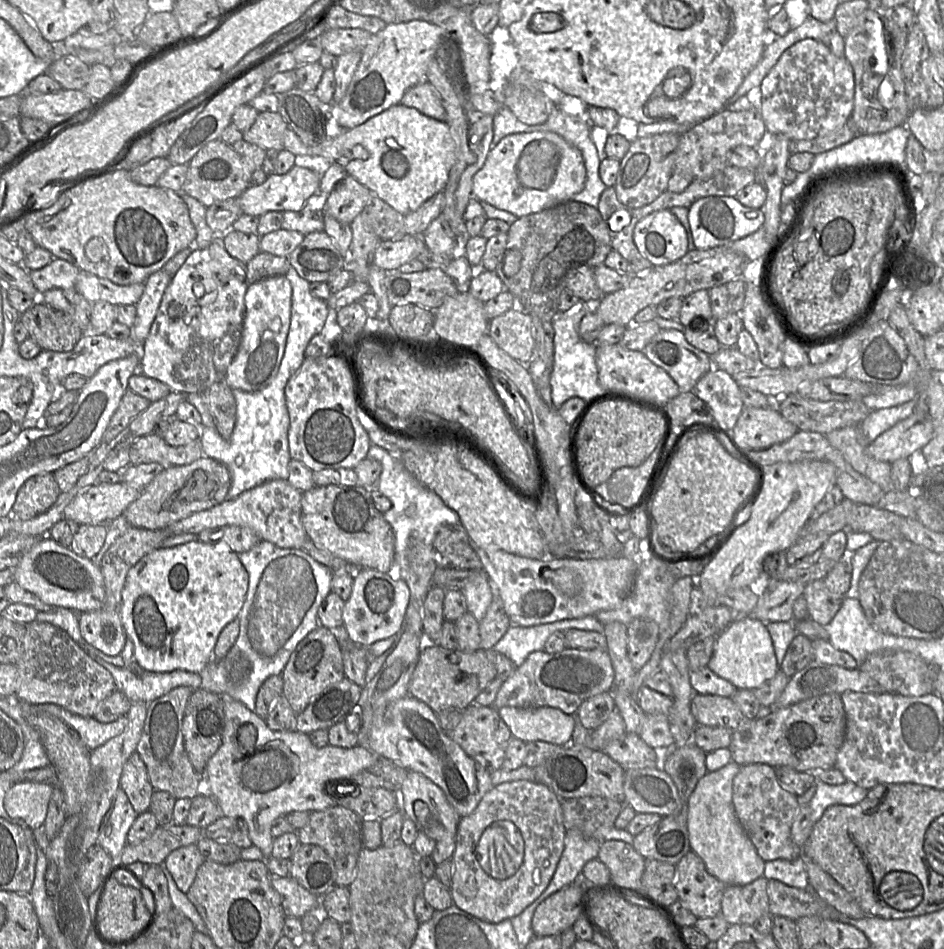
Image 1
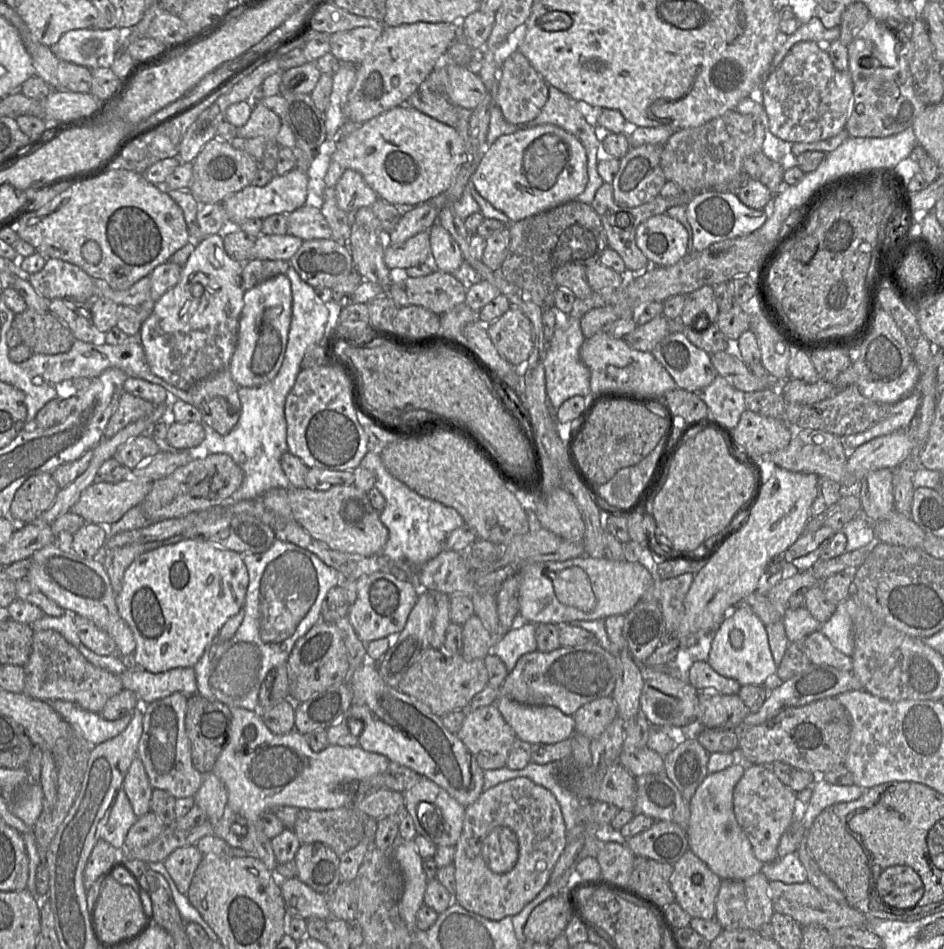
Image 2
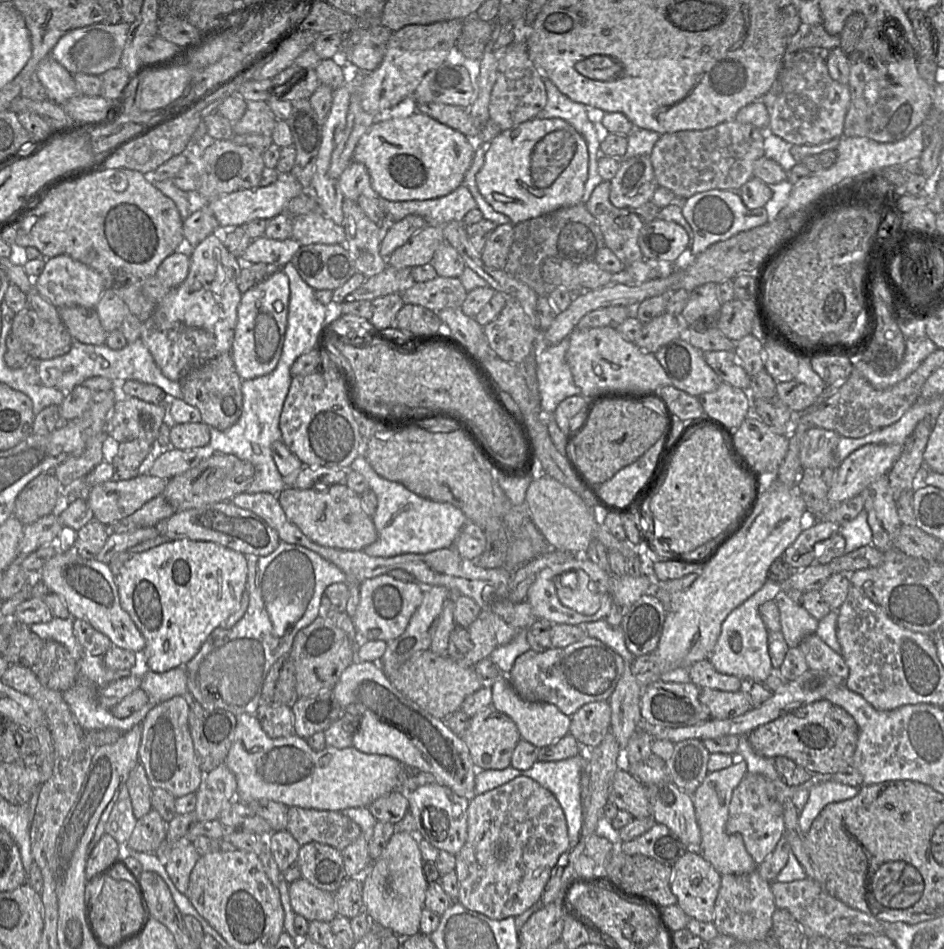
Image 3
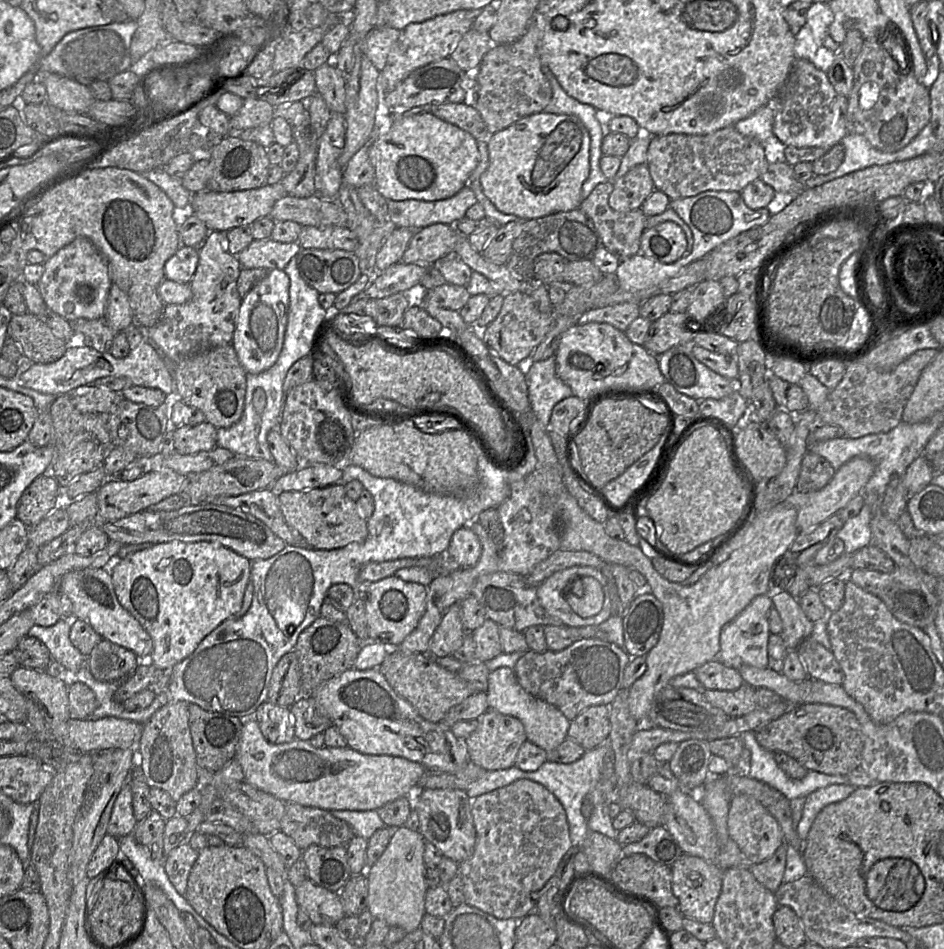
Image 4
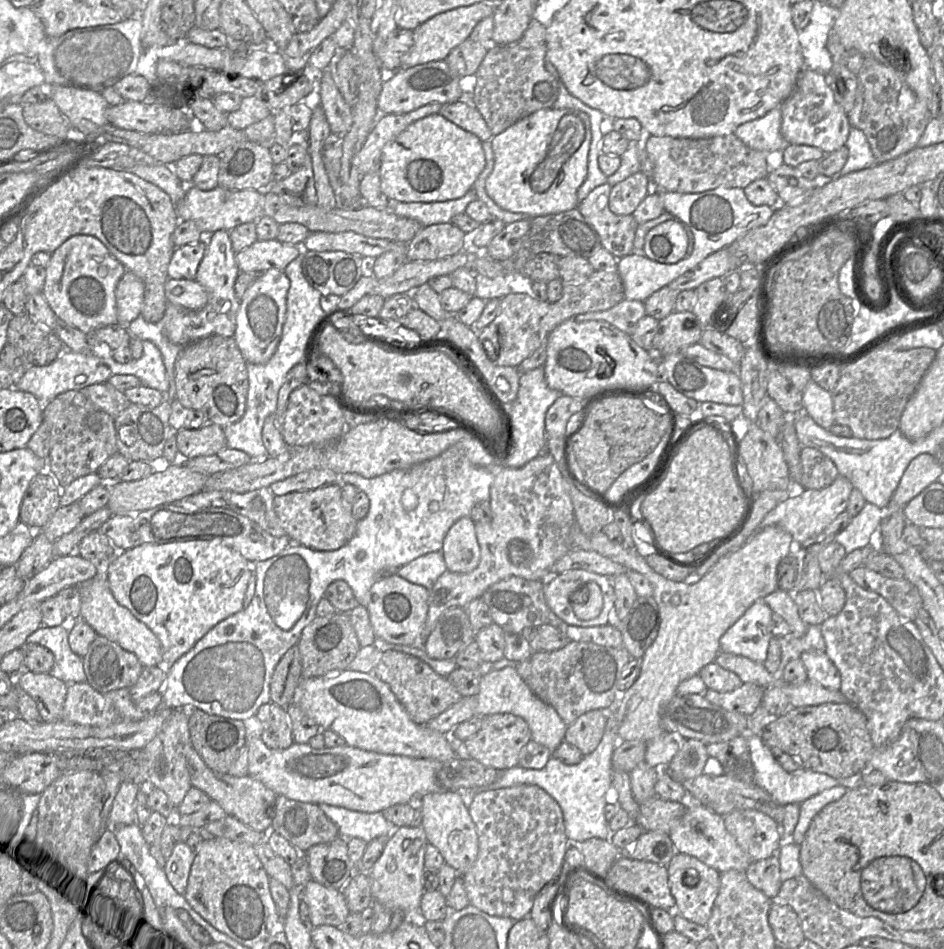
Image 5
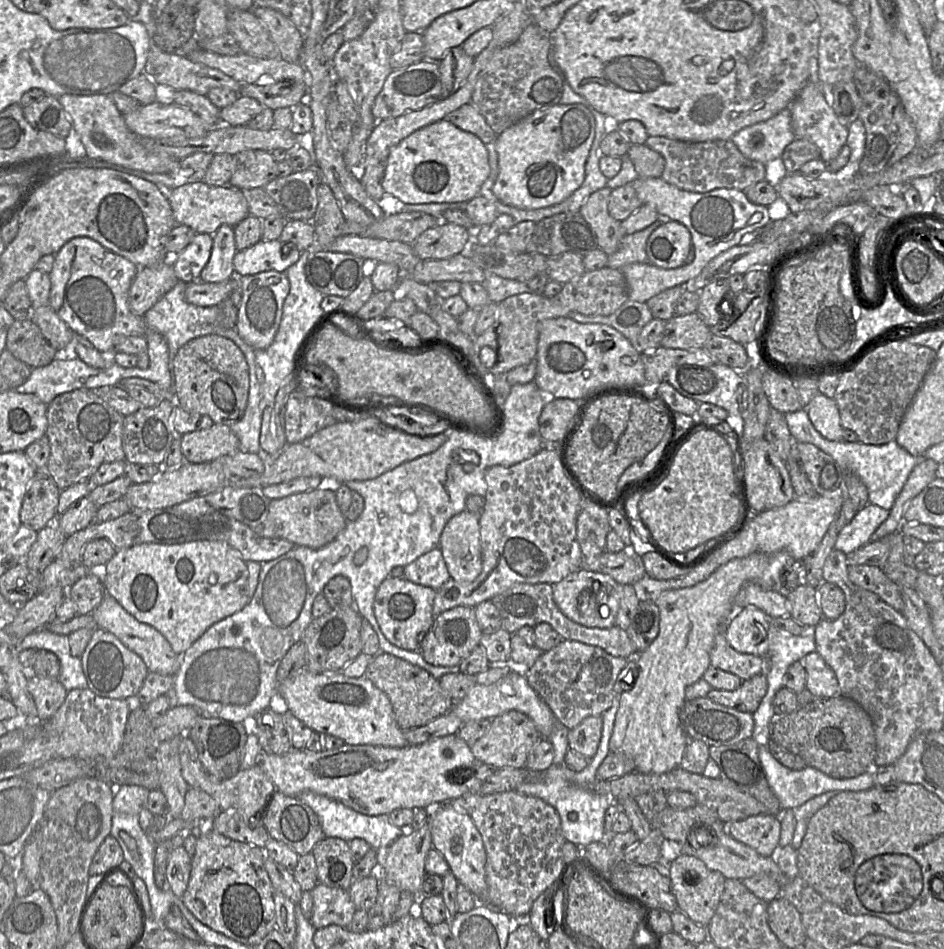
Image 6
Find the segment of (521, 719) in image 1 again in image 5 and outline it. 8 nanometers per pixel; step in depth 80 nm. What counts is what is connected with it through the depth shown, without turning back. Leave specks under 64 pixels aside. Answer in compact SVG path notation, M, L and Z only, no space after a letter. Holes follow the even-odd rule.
M515 667L483 670L476 695L476 715L510 713L523 718L531 731L531 739L553 752L563 741L567 725L556 710L538 698L526 685Z

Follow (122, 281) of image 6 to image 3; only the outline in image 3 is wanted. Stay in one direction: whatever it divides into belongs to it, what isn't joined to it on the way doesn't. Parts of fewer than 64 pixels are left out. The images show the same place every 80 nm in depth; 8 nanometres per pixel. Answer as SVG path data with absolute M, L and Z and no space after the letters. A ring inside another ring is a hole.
M66 254L45 258L45 267L34 281L34 289L56 308L64 306L82 306L94 308L106 289L103 277L89 266L74 260Z

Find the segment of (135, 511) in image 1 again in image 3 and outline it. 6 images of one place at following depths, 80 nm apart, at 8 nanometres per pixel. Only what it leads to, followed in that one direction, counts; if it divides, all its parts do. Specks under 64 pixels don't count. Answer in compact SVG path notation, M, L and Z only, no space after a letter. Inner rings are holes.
M210 452L195 467L170 478L161 495L176 511L200 508L212 503L231 501L236 495L246 492L254 477L255 468L249 461L233 454Z

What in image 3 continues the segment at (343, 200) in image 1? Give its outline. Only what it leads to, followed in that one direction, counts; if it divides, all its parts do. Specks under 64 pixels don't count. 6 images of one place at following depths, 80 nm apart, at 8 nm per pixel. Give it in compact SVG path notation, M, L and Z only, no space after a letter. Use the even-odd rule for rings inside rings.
M351 161L339 178L341 191L346 199L357 201L363 195L379 198L371 185L371 178L365 165Z

